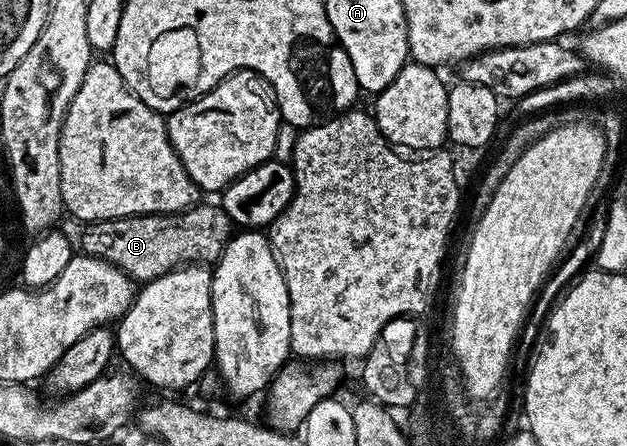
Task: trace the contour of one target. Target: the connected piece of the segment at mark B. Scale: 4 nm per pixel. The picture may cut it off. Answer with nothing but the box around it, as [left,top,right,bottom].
[78,203,234,285]

